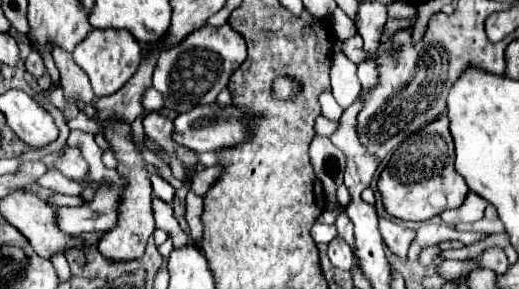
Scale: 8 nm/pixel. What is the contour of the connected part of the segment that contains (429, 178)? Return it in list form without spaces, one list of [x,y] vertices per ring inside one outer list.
[[[446,114],[400,144],[378,178],[378,192],[390,216],[400,220],[414,218],[410,222],[430,220],[446,208],[458,208],[464,202],[468,184],[454,168],[454,142]]]

